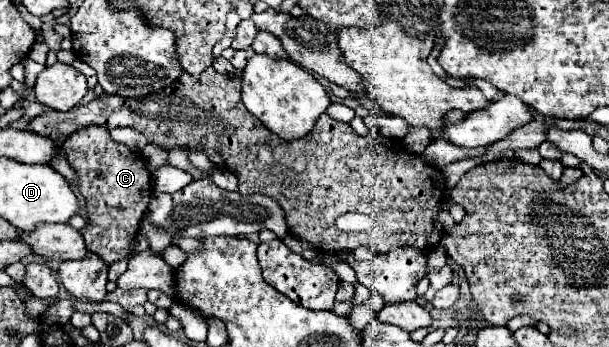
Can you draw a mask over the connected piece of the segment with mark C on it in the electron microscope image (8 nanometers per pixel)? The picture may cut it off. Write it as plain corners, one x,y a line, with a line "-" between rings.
87,126
73,132
63,142
63,152
77,174
77,188
87,202
85,208
89,220
81,230
87,250
99,254
105,264
123,260
131,252
139,222
143,220
153,194
151,174
145,168
143,158
131,152
125,144
115,142
109,130
101,126

